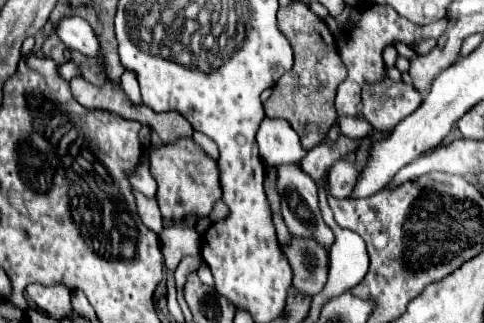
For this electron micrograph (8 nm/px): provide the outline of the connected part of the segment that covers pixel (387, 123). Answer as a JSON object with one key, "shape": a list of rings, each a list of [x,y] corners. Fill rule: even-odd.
{"shape":[[[379,81],[379,83],[365,83],[363,91],[363,117],[377,129],[377,131],[391,131],[401,119],[411,115],[423,101],[423,97],[403,81]]]}

